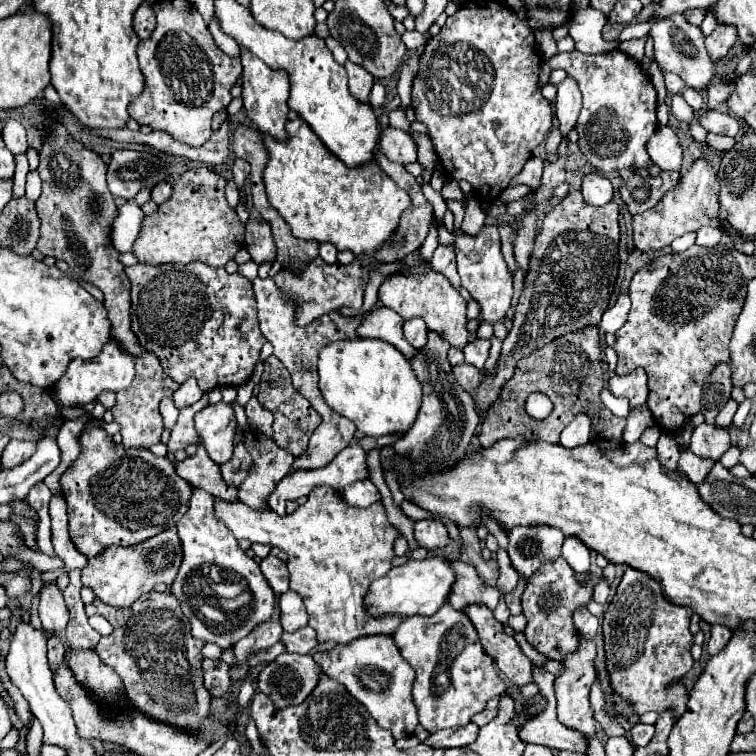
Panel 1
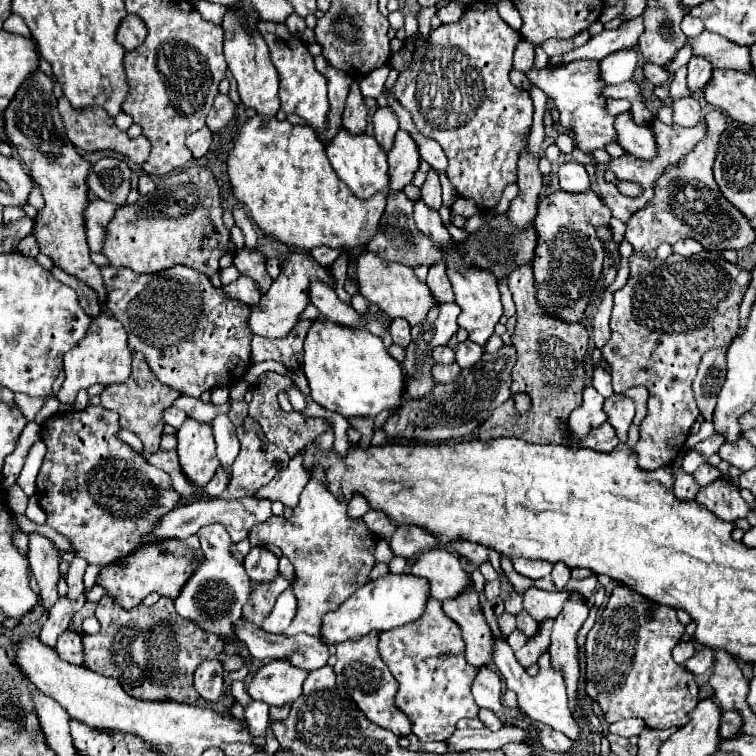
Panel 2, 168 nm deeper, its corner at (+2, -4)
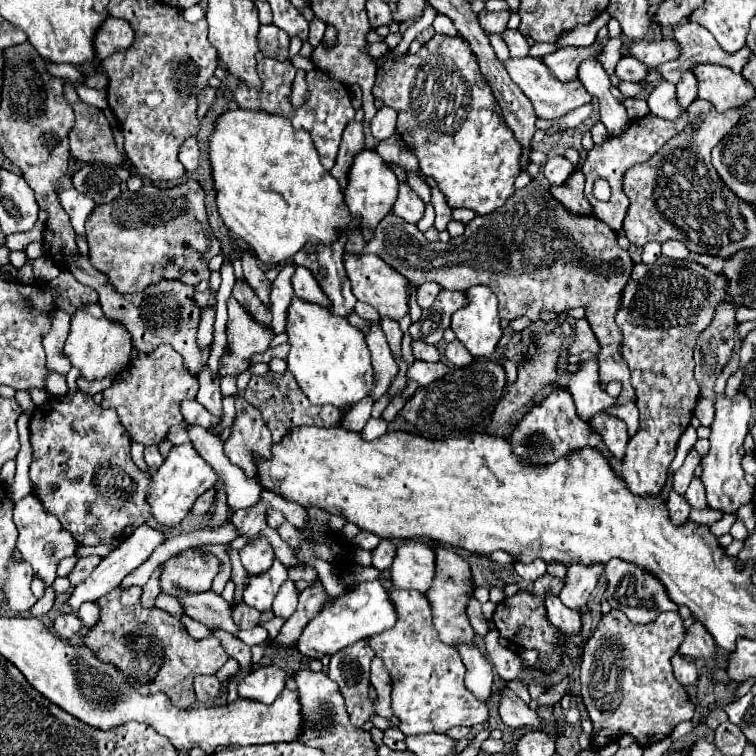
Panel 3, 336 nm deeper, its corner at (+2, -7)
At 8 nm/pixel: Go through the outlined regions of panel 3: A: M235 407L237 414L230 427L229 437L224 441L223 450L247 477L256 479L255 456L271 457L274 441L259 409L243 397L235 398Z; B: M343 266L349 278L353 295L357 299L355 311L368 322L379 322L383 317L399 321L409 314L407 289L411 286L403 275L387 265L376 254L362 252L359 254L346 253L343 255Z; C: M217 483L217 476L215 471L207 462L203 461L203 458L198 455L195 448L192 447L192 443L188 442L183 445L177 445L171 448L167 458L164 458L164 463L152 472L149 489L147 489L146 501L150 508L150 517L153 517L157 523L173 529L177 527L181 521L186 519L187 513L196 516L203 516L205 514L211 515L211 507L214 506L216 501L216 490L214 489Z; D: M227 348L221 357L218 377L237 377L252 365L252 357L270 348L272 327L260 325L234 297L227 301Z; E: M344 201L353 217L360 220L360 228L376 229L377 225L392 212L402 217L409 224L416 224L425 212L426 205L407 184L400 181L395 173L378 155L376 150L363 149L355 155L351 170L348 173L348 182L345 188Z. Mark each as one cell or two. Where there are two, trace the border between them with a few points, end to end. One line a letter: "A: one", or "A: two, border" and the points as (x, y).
A: one
B: two, border (357, 301), (369, 304), (381, 317)
C: two, border (213, 488), (205, 490), (194, 501), (190, 511)
D: one
E: two, border (398, 180), (397, 195), (392, 204), (392, 211)

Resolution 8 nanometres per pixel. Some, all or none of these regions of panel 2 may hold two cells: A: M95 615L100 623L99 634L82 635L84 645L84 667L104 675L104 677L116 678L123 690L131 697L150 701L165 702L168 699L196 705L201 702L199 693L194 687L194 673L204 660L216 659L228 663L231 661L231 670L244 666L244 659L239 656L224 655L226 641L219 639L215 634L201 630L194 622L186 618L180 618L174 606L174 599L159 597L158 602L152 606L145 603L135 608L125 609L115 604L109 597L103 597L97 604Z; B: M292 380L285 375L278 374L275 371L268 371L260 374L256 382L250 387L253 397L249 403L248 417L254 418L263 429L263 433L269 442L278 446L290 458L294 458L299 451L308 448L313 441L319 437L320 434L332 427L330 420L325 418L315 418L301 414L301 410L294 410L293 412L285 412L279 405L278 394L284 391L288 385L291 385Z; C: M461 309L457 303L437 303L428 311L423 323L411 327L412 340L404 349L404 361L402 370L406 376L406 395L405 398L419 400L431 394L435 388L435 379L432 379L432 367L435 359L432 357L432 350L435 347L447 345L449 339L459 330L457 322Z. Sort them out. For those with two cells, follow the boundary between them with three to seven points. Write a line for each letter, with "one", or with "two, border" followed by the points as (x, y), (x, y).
A: one
B: one
C: one

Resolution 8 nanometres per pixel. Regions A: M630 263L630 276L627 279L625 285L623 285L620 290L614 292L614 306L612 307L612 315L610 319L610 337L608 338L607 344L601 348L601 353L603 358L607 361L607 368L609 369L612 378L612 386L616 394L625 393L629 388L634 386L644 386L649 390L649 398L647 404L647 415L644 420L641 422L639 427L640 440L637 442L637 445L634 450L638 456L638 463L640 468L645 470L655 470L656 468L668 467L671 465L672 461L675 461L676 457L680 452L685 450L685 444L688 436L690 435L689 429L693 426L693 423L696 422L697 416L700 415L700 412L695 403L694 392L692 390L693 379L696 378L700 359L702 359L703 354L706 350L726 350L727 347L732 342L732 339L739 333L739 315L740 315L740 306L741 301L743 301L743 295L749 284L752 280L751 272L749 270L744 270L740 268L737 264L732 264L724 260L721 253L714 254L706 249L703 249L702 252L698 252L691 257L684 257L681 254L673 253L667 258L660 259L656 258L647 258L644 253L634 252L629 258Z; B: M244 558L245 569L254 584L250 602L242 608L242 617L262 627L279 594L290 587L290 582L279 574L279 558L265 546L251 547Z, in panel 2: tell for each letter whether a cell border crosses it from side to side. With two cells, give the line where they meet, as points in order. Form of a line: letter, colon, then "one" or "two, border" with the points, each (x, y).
A: one
B: two, border (280, 575), (270, 582), (254, 583)

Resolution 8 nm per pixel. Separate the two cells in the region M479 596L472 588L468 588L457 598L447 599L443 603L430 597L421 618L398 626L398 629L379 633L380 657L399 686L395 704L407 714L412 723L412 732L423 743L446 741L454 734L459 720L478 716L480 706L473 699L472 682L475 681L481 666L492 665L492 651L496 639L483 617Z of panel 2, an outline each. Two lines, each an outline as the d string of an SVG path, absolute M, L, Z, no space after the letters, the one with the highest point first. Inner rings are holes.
M472 588L442 603L446 616L459 624L465 641L466 662L477 667L492 665L495 637L483 617L480 595Z
M430 597L421 618L407 625L398 626L398 629L379 633L378 649L387 669L398 682L398 691L395 704L407 714L412 723L412 732L419 741L446 741L454 734L457 722L461 719L473 719L478 716L480 706L473 699L472 682L480 667L466 662L465 641L462 637L459 624L451 621L443 611L442 603Z

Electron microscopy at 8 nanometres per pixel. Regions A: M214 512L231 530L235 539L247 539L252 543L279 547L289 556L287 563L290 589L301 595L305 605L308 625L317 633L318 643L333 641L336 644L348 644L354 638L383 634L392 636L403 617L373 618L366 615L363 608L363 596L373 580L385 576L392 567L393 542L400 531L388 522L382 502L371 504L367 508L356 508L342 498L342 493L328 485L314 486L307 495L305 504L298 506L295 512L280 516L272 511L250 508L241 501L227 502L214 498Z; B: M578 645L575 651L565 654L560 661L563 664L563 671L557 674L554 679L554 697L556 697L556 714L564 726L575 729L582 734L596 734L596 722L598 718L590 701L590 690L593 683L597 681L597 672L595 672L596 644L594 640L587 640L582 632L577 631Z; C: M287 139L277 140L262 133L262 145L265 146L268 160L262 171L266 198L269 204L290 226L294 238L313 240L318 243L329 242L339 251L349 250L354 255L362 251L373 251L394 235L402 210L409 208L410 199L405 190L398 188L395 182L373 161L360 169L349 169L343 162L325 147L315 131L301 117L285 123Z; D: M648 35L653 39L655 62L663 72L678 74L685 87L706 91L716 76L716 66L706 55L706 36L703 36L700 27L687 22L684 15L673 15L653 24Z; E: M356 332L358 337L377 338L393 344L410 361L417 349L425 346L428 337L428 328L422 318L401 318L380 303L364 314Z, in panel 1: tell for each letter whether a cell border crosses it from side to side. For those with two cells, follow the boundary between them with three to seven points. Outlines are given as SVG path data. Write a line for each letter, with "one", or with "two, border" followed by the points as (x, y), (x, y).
A: one
B: one
C: one
D: one
E: two, border (404, 319), (401, 323), (402, 335), (416, 349)

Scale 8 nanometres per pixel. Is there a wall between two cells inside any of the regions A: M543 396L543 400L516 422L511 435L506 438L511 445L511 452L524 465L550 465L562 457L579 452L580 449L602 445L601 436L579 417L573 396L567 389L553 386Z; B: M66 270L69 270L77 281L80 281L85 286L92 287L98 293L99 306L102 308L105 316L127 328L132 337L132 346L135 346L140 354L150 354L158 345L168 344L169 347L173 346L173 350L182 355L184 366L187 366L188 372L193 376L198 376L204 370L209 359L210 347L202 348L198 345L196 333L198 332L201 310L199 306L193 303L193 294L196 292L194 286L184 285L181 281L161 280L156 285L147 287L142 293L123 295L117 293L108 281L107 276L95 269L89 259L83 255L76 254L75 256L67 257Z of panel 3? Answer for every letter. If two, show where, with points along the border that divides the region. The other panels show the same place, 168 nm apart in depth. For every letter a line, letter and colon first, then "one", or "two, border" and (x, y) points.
A: one
B: one

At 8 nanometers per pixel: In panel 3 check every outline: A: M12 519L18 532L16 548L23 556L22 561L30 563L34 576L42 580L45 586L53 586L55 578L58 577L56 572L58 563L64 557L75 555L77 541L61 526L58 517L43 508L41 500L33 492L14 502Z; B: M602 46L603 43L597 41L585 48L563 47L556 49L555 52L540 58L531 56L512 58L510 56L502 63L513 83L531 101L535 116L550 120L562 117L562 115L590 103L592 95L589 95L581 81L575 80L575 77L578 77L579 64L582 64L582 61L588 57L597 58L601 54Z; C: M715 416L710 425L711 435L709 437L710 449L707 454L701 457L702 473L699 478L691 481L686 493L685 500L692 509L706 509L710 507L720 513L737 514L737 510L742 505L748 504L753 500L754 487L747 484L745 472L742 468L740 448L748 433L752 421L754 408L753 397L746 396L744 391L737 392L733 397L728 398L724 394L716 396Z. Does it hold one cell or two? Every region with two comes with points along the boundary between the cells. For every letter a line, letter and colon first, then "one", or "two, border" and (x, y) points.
A: one
B: two, border (539, 58), (557, 79), (563, 81), (575, 80)
C: two, border (700, 478), (704, 488), (705, 501), (708, 506)

